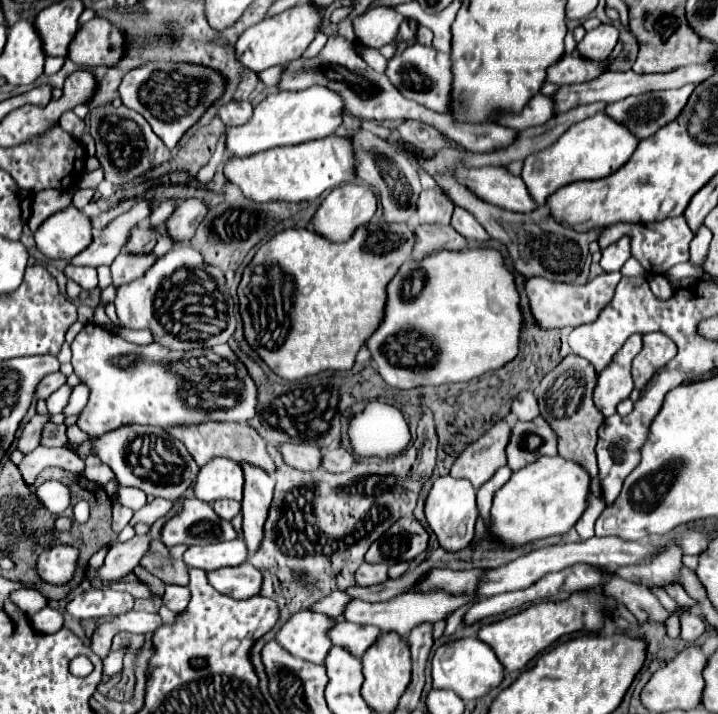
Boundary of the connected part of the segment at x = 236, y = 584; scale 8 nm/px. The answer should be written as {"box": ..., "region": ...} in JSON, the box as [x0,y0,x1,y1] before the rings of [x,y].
{"box":[207,562,263,600],"region":[[[247,562],[235,568],[219,568],[215,572],[207,572],[207,578],[217,592],[235,600],[249,600],[257,596],[263,580],[261,572]]]}

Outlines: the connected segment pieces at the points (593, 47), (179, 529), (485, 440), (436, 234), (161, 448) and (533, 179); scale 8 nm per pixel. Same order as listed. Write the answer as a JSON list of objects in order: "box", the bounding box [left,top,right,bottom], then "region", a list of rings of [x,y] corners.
[{"box":[577,24,619,60],"region":[[[601,24],[585,34],[585,38],[577,44],[577,50],[585,58],[603,60],[611,54],[617,40],[619,40],[619,30],[613,24]]]},{"box":[161,496,239,546],"region":[[[195,496],[181,504],[181,510],[165,524],[161,542],[165,546],[175,544],[213,544],[235,540],[239,532],[233,528],[229,520],[217,522],[217,514],[213,512],[209,502],[197,500]]]},{"box":[449,416,513,490],"region":[[[513,416],[499,420],[477,442],[469,444],[469,448],[465,448],[465,452],[461,452],[461,456],[455,460],[449,474],[453,478],[469,480],[475,490],[483,486],[503,464],[507,464],[505,446],[509,442],[513,422]]]},{"box":[413,224,467,260],"region":[[[429,224],[417,230],[419,242],[415,244],[413,258],[421,260],[437,250],[463,250],[467,248],[467,240],[459,236],[457,230],[445,224]]]},{"box":[77,424,199,500],"region":[[[129,424],[103,434],[95,442],[83,444],[77,452],[81,458],[87,458],[89,452],[95,452],[101,458],[101,462],[111,466],[121,486],[135,486],[141,488],[145,494],[161,496],[167,500],[181,498],[189,484],[195,482],[199,472],[199,466],[189,456],[187,448],[159,426]]]},{"box":[521,112,639,206],"region":[[[597,112],[595,116],[573,124],[573,128],[569,128],[557,140],[557,144],[531,154],[525,160],[521,178],[527,190],[533,194],[535,202],[543,206],[545,200],[565,184],[571,184],[575,180],[599,180],[613,174],[631,158],[637,144],[639,138],[633,136],[633,132],[625,128],[625,124],[613,120],[605,112]]]}]

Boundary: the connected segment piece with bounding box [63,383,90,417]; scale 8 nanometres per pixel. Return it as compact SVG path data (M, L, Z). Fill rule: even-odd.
M80 383L75 386L63 414L66 417L79 414L87 405L89 393L89 388L84 384Z

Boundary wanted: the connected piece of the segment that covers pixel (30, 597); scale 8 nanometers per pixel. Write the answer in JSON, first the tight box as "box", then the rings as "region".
{"box":[13,590,47,614],"region":[[[19,590],[13,594],[13,602],[27,614],[35,614],[43,606],[47,606],[47,600],[37,592],[37,590]]]}

